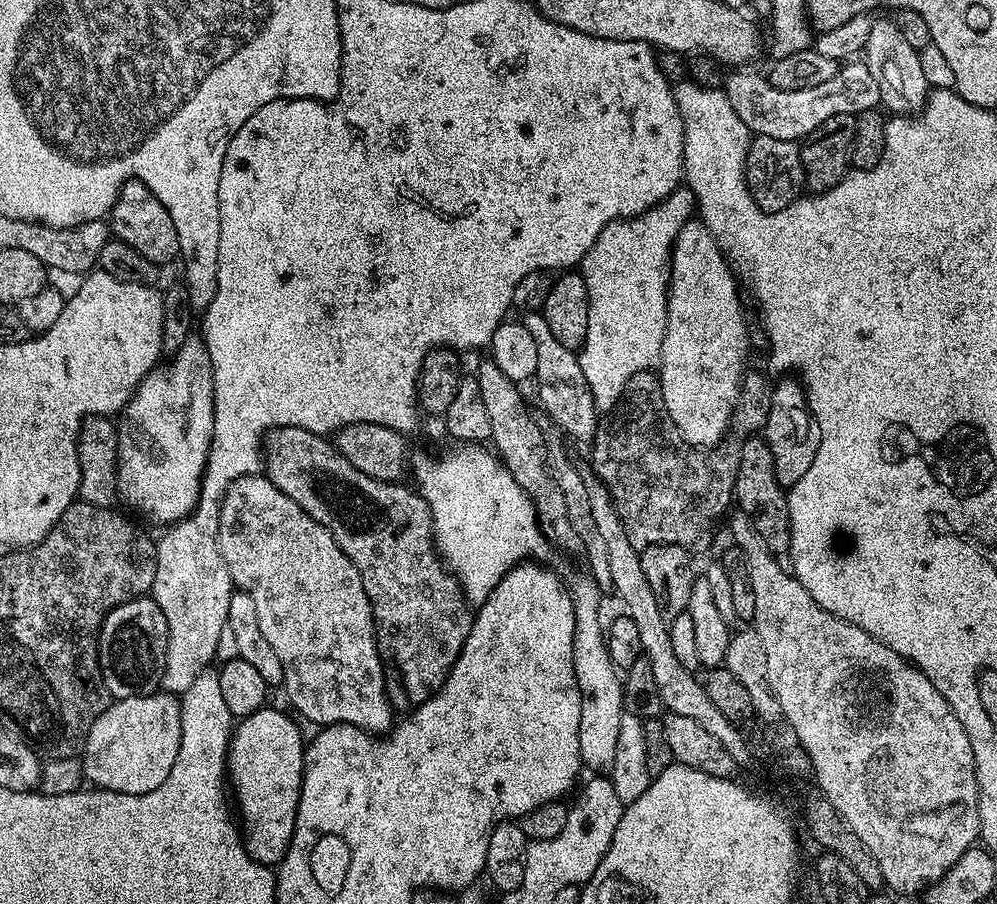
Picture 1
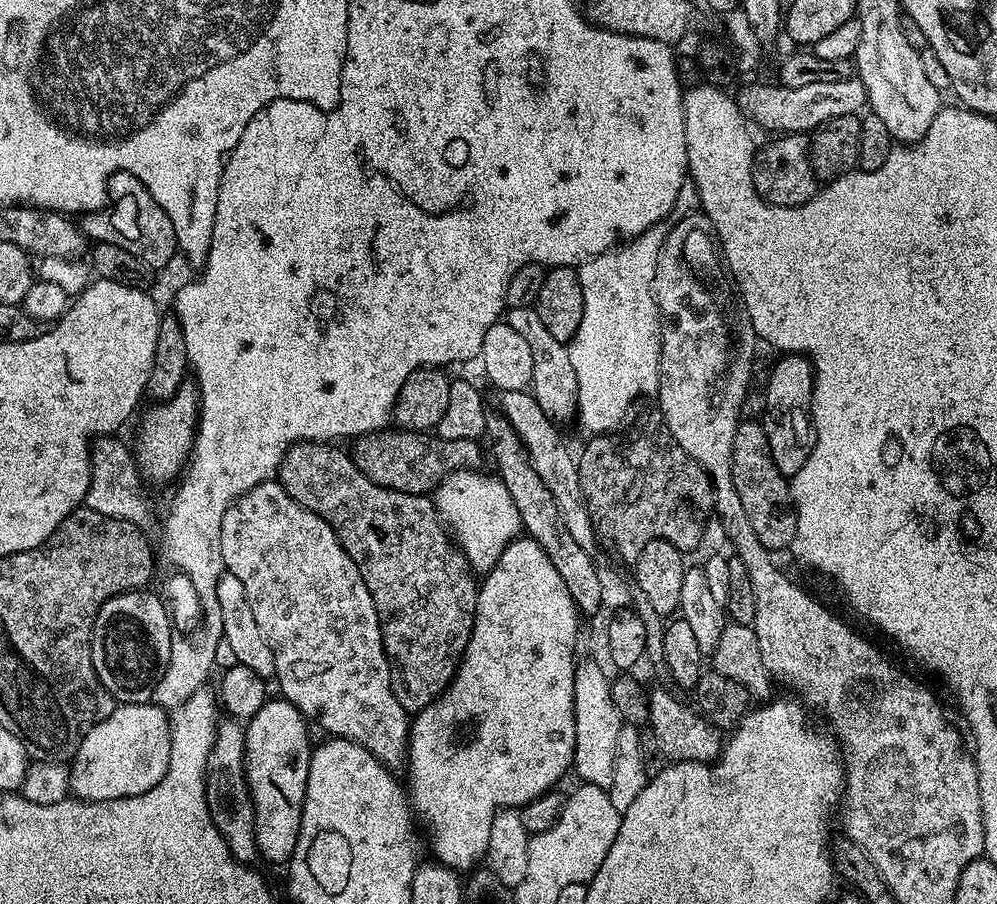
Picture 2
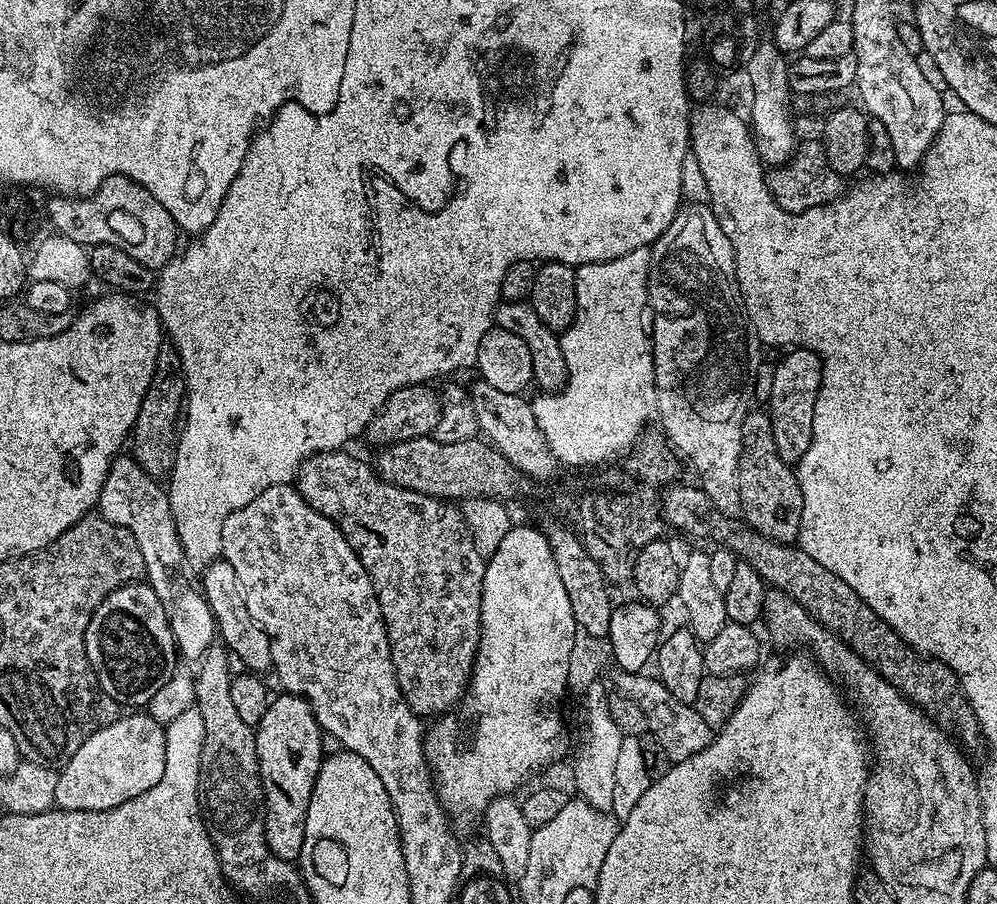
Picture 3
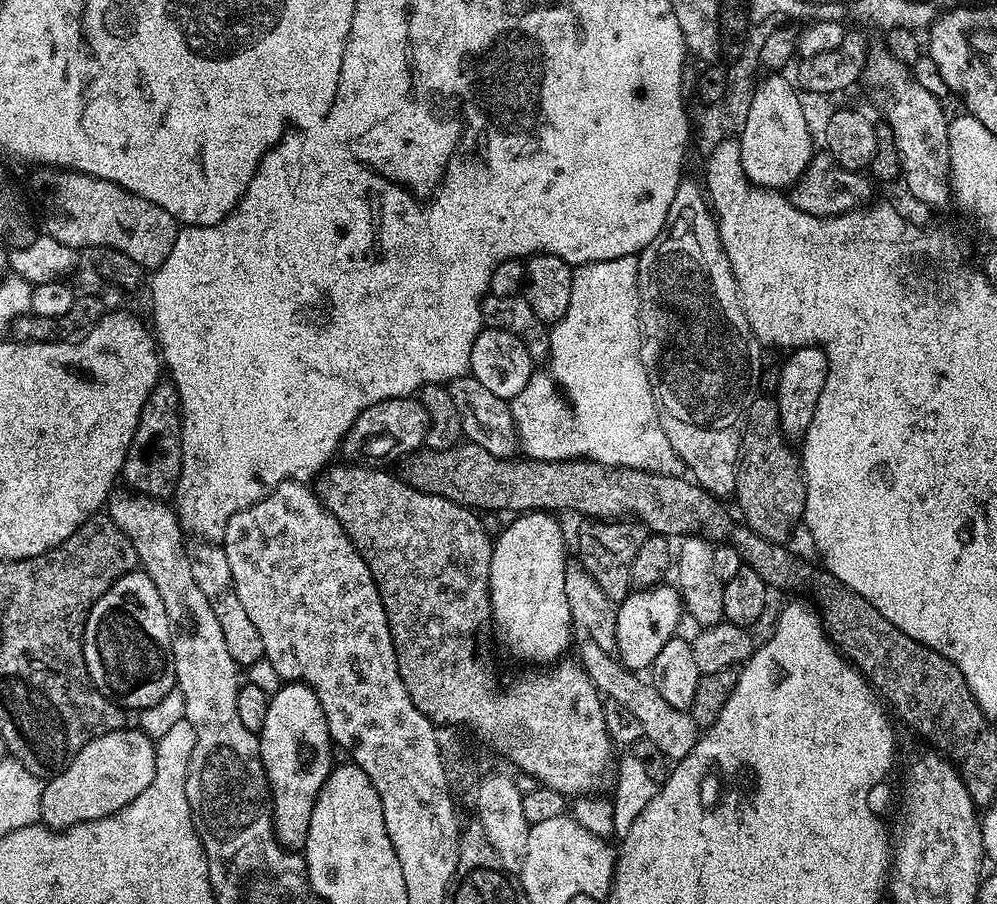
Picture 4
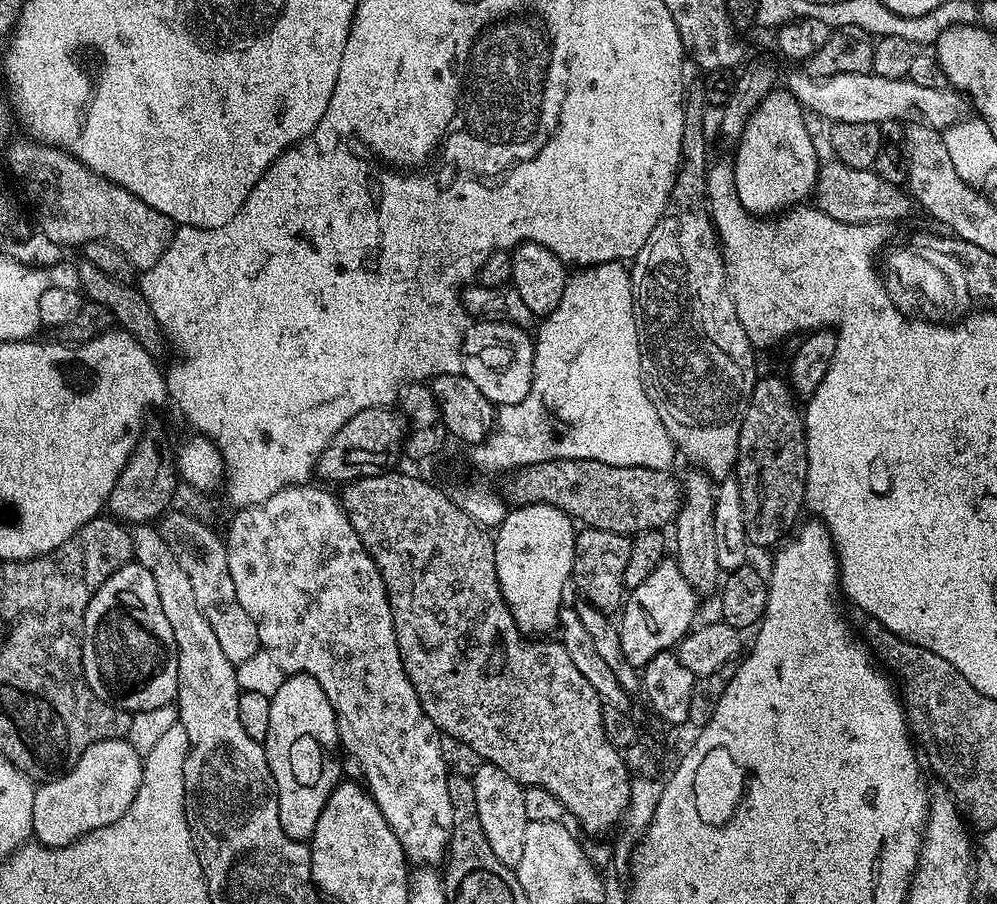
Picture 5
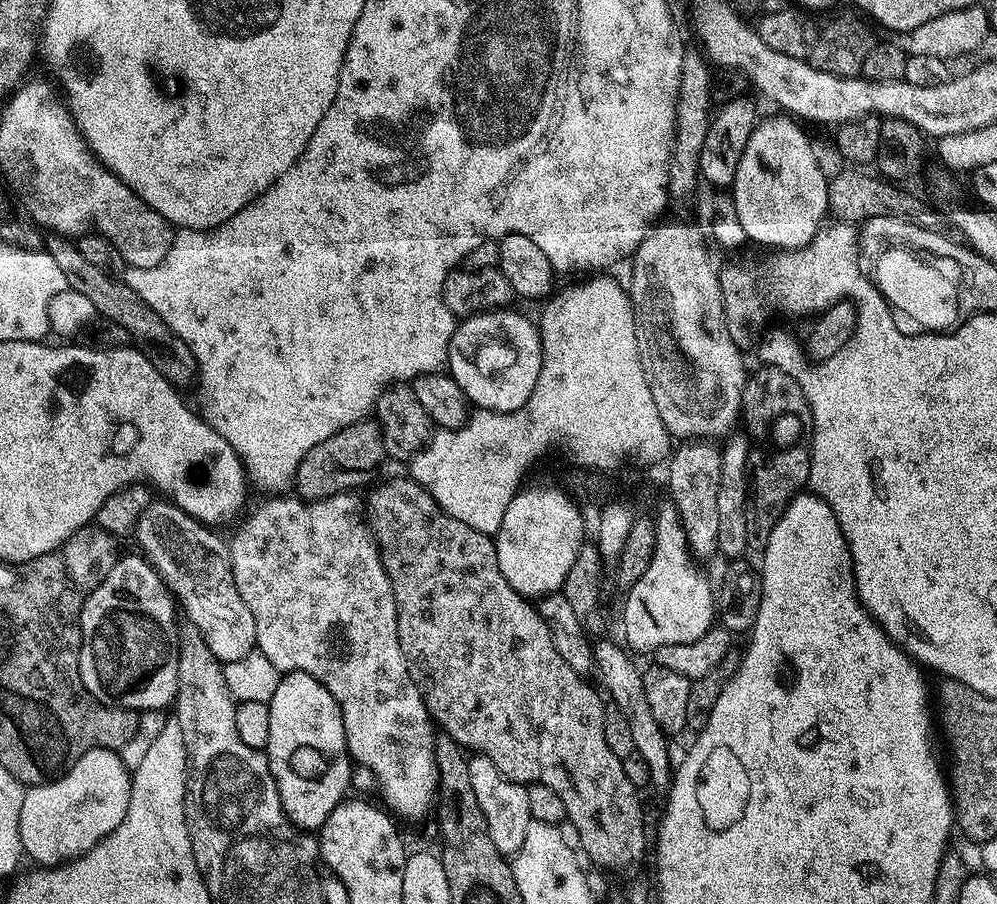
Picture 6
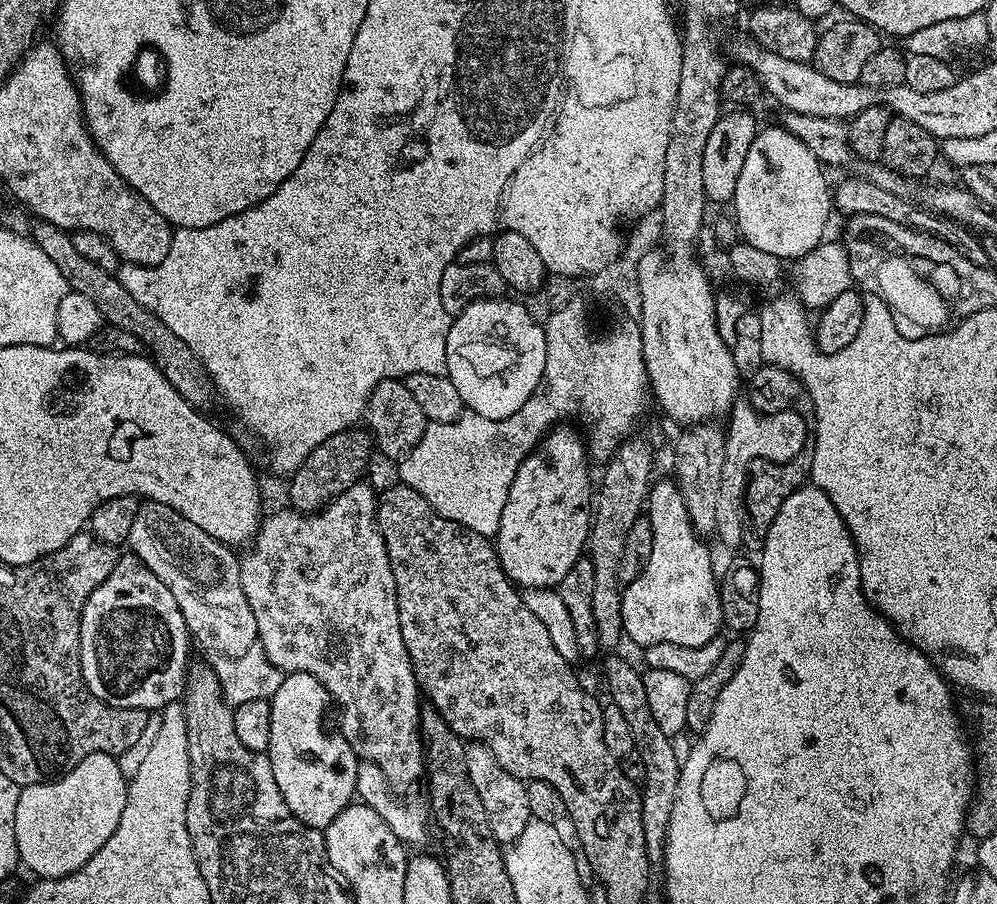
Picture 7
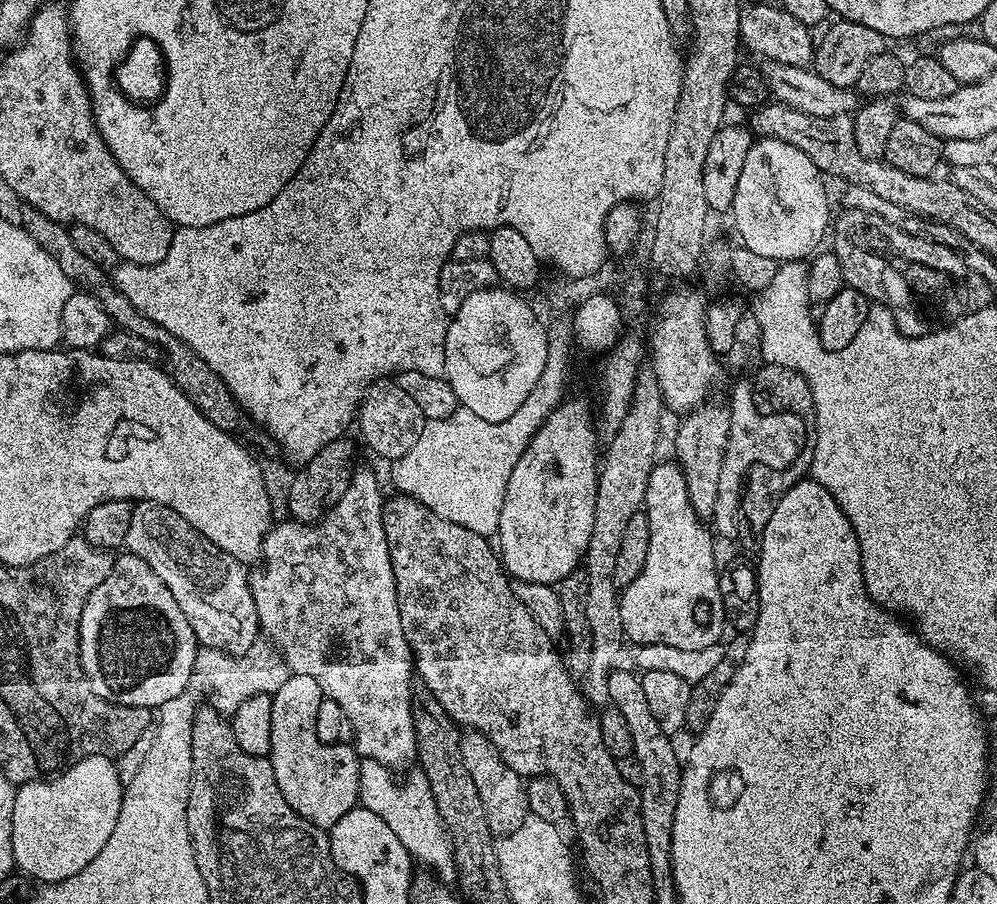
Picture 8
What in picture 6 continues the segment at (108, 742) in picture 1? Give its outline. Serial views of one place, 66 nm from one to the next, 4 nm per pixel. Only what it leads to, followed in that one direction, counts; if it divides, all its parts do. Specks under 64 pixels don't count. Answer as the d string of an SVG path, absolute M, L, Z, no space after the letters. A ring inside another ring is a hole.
M95 748L64 776L48 784L29 787L24 794L20 815L23 855L40 866L59 866L86 854L126 818L132 793L132 772L111 748Z

